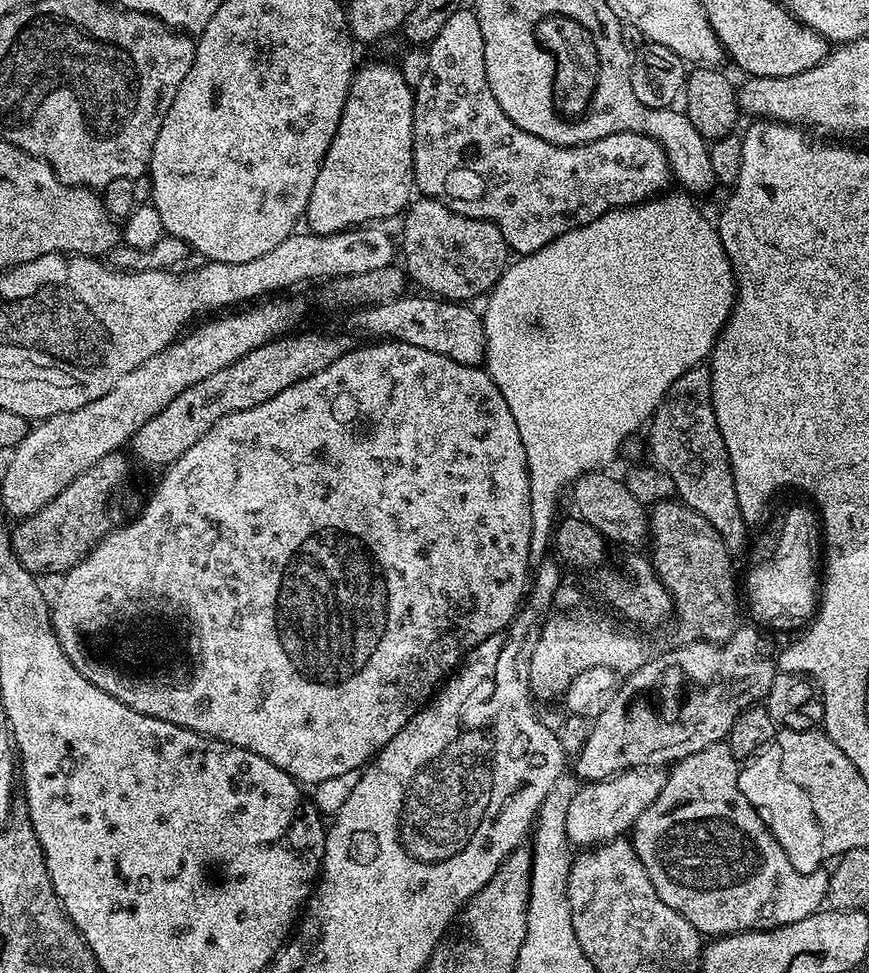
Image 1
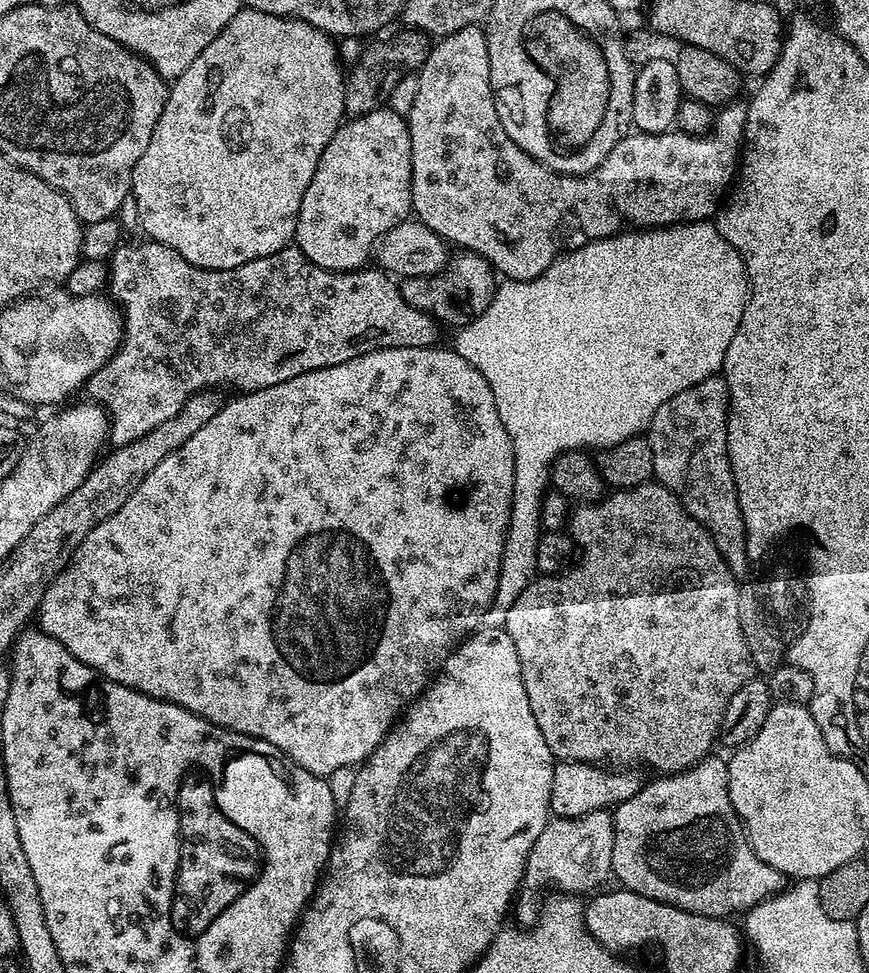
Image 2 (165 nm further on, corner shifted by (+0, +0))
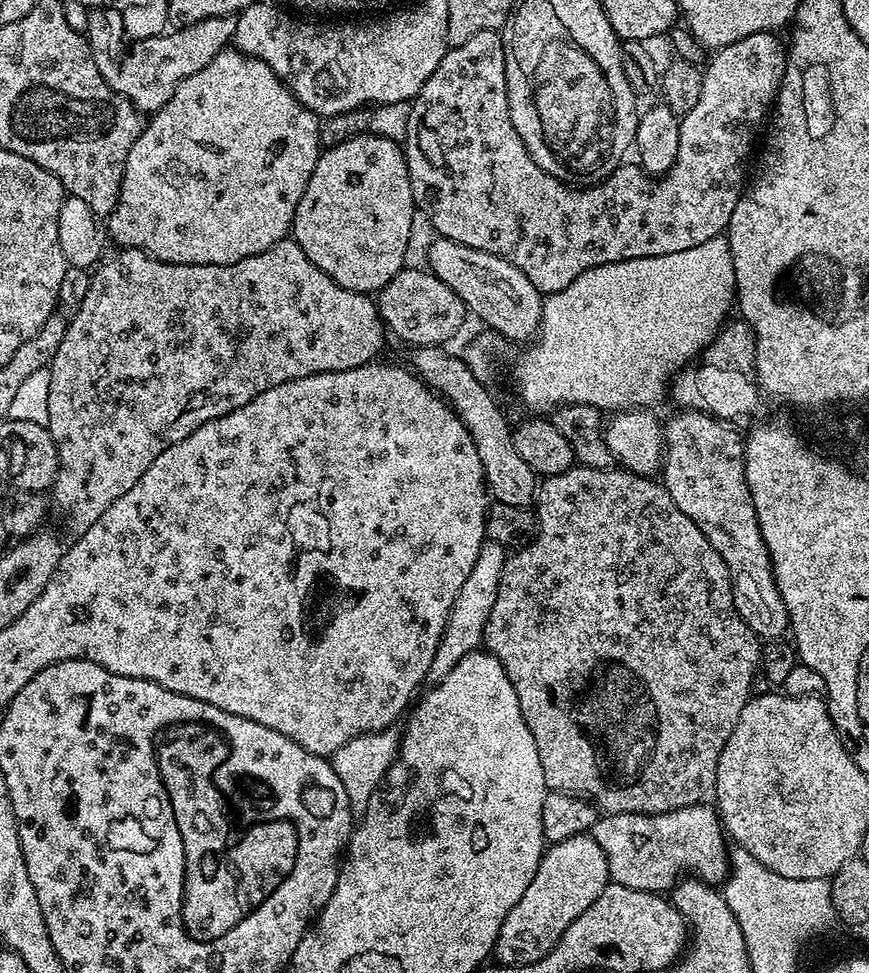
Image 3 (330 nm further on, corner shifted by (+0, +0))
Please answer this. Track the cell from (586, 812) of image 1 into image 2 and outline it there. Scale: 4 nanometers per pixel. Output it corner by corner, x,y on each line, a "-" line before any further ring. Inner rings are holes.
605,810
602,812
587,812
586,814
582,814
581,816
575,816
574,818
562,818
561,816
549,819
547,826
542,830
542,834
538,834
538,842
534,842
534,846
530,850
530,854
528,855
528,861
526,862
526,866
524,867
524,879
522,881
522,887
519,889
519,897
524,898
522,904
519,904
515,907
514,916
516,912
515,920
519,925
522,926
531,926
536,923
541,911
542,911
542,899
540,900
540,895
543,894
547,888
556,888
557,893
560,894
585,894
584,892
591,893
593,890
599,889
604,879
609,879
612,876
612,855
614,854
614,822
612,821
613,813
611,811

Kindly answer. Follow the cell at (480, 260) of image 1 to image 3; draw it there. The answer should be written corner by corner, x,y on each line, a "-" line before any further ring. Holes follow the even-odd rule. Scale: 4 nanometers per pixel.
406,266
394,274
394,278
390,278
390,282
386,282
386,286
375,297
376,309
384,319
385,329
391,335
393,332
398,339
405,340
409,346
444,346
448,344
447,340
452,340
459,334
466,309
462,298
458,298
458,294
454,294
446,282
439,280
431,270
421,268

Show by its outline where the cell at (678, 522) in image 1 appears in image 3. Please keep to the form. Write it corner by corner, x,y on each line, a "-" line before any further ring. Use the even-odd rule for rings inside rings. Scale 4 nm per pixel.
573,466
562,474
543,477
536,490
534,511
536,513
536,535
527,544
515,549
504,561
502,578
498,582
498,594
494,598
494,606
490,610
490,618
486,622
482,644
487,651
502,662
502,666
514,686
514,692
518,694
518,704
522,706
522,716
526,726
530,726
530,734
534,734
534,742
538,746
538,762
542,762
542,774
546,778
549,789
553,792
568,792
572,796
591,798
608,814
641,812
647,816
653,816
701,803
705,799
704,795
707,792
709,795
716,787
718,758
722,758
722,750
726,746
730,734
734,734
734,726
738,726
738,718
742,718
742,710
753,695
752,681
756,679
758,669
761,667
761,641
756,633
750,630
750,626
746,626
746,622
740,617
734,606
730,570
726,566
726,562
722,562
722,554
718,554
718,550
714,550
714,546
710,546
706,534
702,534
702,530
698,530
696,523
690,518
686,518
686,514
682,514
682,510
678,510
678,506
674,506
674,498
670,498
670,494
664,489
664,485
659,479
639,476
637,472
621,470
616,466
610,468

